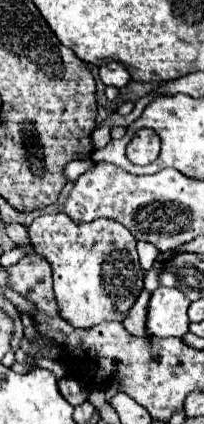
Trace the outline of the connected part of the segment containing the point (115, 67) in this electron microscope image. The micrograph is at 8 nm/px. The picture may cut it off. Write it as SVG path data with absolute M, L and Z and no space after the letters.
M108 62L100 66L100 80L106 86L116 86L122 88L124 84L130 82L130 74L126 70L126 66L122 66L120 62Z

